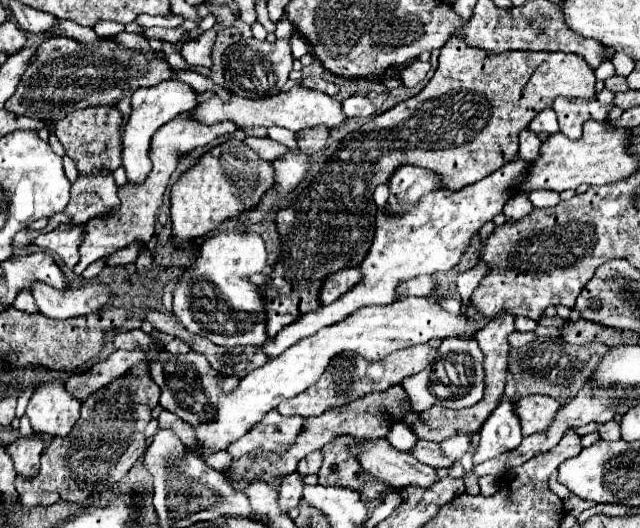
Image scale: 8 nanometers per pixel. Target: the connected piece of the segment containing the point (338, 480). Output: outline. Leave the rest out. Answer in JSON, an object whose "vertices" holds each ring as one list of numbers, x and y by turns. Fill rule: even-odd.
{"vertices":[[338,436,322,446,322,468,316,474,322,486,340,486,362,492,368,498,378,498,390,486,380,478,368,474,350,448,358,444,354,436]]}

